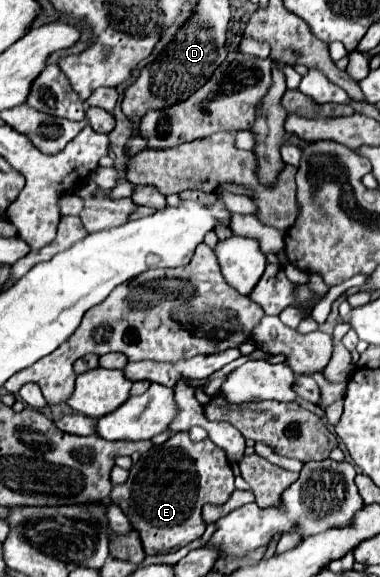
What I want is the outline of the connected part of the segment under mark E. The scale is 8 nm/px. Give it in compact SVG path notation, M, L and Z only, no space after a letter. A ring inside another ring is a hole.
M187 432L173 434L165 444L153 446L137 464L129 480L111 490L111 500L121 506L133 528L137 528L145 554L167 554L197 540L205 532L201 518L203 504L225 504L233 494L233 472L225 450L211 440L191 442Z

